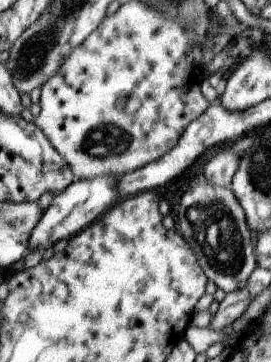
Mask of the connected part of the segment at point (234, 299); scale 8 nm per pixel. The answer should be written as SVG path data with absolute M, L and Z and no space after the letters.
M247 287L225 293L225 297L219 302L218 311L213 315L208 327L218 332L222 331L228 324L232 324L234 320L240 318L246 312L252 300Z

